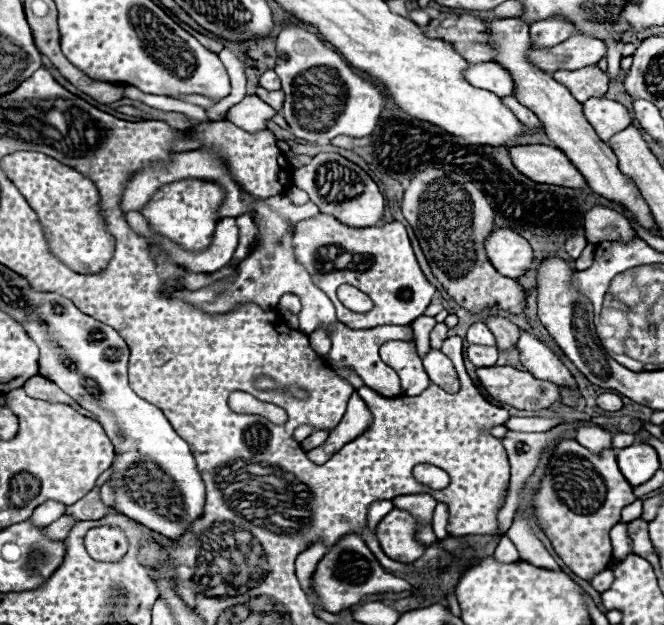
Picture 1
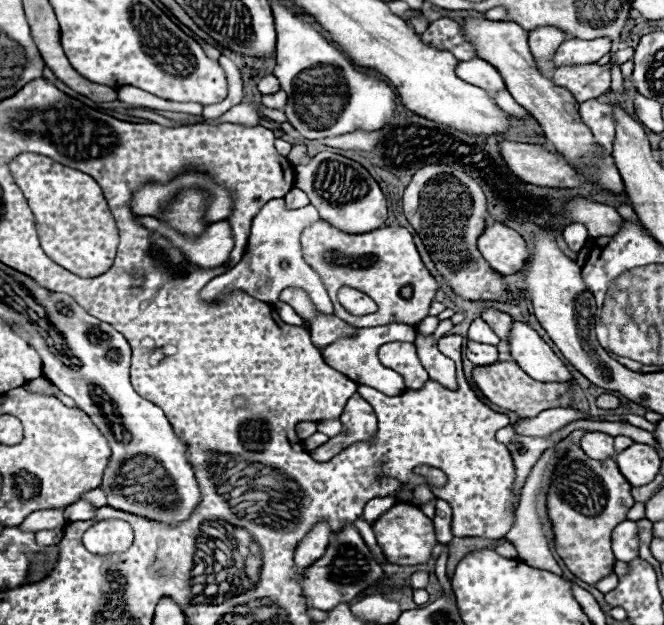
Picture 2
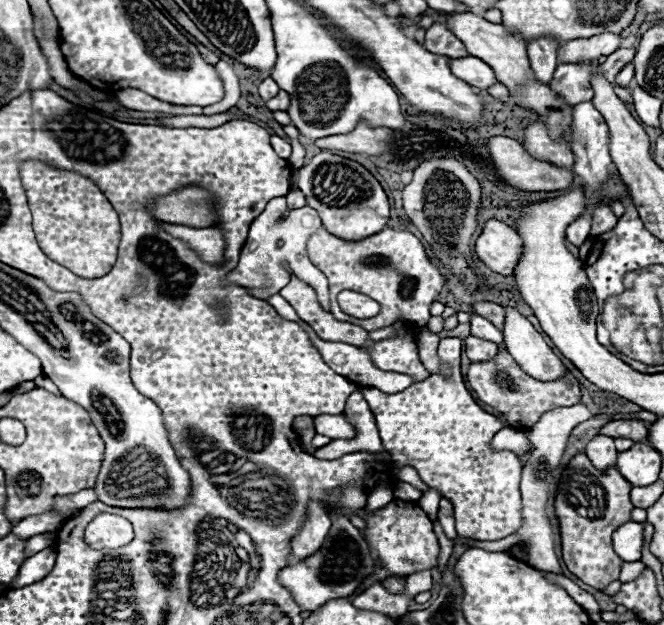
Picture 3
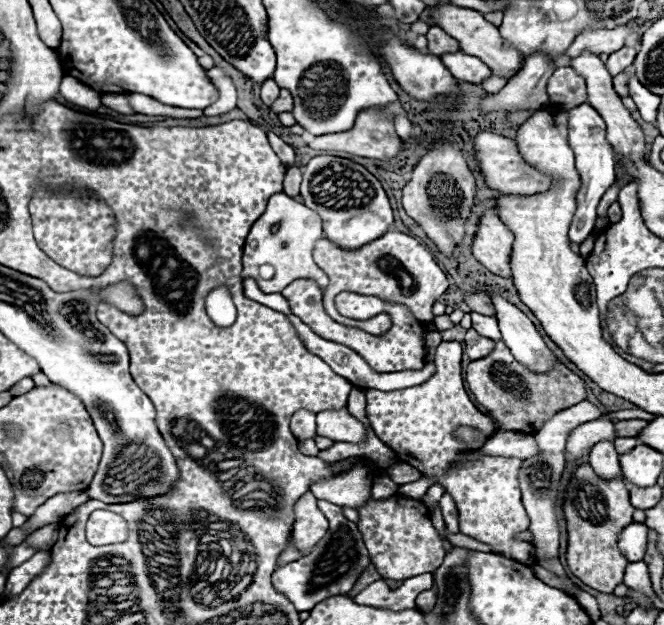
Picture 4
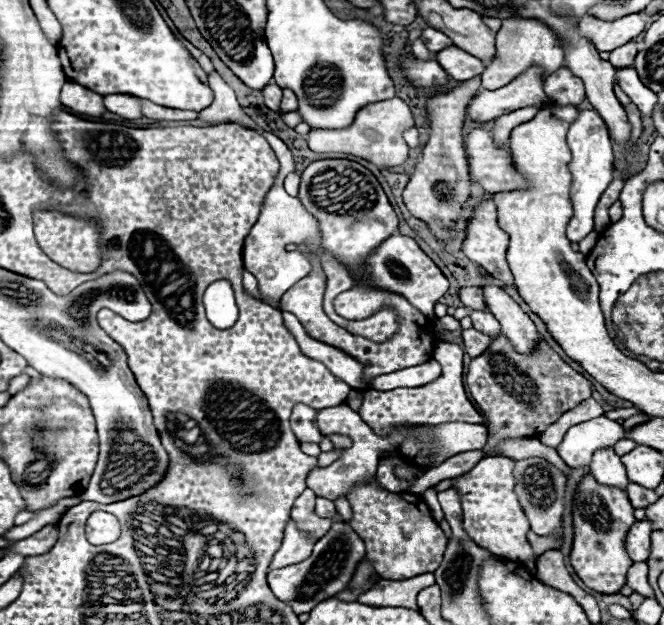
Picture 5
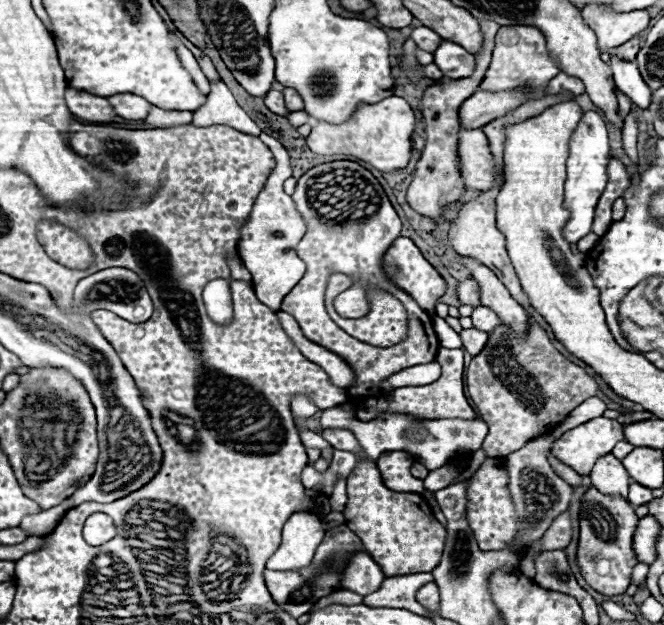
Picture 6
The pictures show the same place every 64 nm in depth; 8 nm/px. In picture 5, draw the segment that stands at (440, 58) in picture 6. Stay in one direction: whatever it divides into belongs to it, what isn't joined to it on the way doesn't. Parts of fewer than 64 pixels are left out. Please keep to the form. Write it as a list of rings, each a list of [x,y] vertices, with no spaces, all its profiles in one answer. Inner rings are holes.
[[[448,46],[448,48],[440,50],[436,54],[436,60],[448,72],[448,76],[452,80],[458,80],[458,82],[470,80],[470,78],[482,74],[484,68],[486,68],[482,64],[482,60],[478,60],[476,56],[460,50],[458,46]]]

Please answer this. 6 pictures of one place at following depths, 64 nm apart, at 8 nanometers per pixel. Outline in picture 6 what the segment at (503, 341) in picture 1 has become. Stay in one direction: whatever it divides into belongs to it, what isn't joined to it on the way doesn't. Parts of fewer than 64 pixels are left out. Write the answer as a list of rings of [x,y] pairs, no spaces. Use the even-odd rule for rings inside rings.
[[[462,280],[458,284],[458,298],[462,304],[472,304],[480,306],[480,294],[478,294],[478,284],[474,280]]]

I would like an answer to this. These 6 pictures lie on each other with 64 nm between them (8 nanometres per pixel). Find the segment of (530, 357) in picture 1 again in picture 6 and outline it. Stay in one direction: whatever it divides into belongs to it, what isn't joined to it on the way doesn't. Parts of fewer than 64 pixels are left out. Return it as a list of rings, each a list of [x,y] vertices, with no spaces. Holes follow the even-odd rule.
[[[460,256],[458,260],[464,268],[470,270],[472,278],[478,282],[480,304],[492,308],[500,316],[500,320],[504,320],[514,332],[524,332],[528,328],[528,316],[524,308],[510,296],[504,284],[496,278],[496,274],[488,266],[480,264],[480,260],[476,258]]]

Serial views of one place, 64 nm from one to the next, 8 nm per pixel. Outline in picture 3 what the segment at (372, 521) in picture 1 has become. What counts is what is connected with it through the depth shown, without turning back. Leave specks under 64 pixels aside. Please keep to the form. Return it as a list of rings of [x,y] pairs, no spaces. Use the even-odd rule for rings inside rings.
[[[380,486],[376,490],[372,490],[368,494],[368,504],[366,504],[366,510],[376,510],[376,508],[382,508],[384,504],[390,504],[394,500],[394,488],[392,486]]]

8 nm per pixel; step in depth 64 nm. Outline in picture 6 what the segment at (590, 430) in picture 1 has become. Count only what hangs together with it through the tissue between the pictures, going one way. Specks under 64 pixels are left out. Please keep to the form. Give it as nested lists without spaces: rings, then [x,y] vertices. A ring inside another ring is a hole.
[[[606,454],[598,458],[590,472],[592,484],[598,492],[610,494],[610,496],[620,496],[626,500],[628,496],[628,486],[630,486],[630,476],[626,468],[622,466],[620,460],[616,460],[612,454]]]

